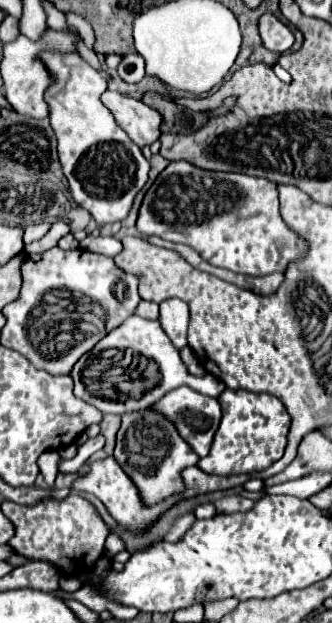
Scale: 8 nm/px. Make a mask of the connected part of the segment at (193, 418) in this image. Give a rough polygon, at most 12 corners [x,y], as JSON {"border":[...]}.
{"border":[[173,389],[153,409],[177,425],[199,457],[221,421],[217,399]]}

